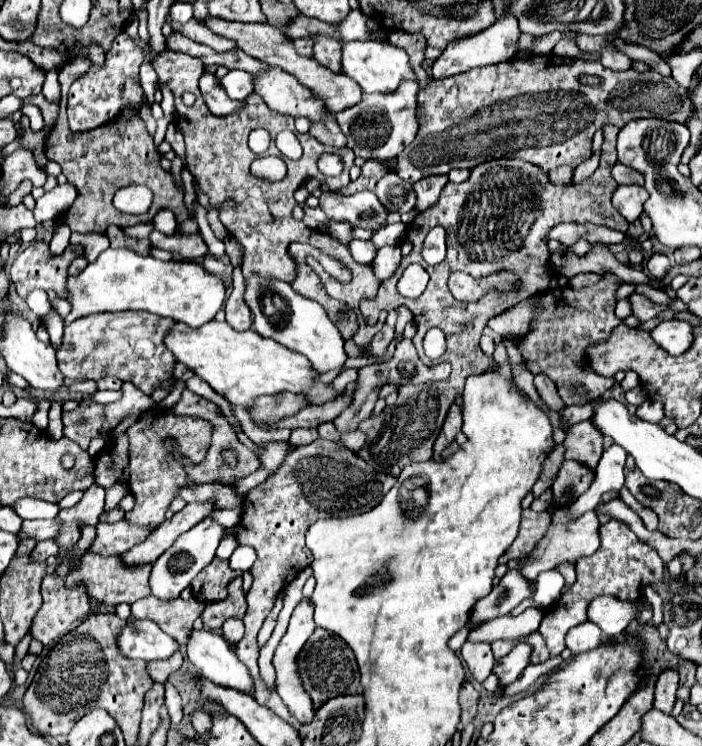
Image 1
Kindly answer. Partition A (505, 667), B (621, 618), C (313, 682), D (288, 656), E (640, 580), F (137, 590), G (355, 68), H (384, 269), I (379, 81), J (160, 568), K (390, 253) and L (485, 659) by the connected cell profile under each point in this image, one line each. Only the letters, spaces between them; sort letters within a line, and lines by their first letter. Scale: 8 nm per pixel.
A
B
C
D
E
F
G I
H K
J
L

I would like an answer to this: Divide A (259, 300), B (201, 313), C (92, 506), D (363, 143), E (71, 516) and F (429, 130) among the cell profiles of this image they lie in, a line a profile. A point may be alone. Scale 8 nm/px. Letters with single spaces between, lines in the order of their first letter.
A
B
C E
D
F

